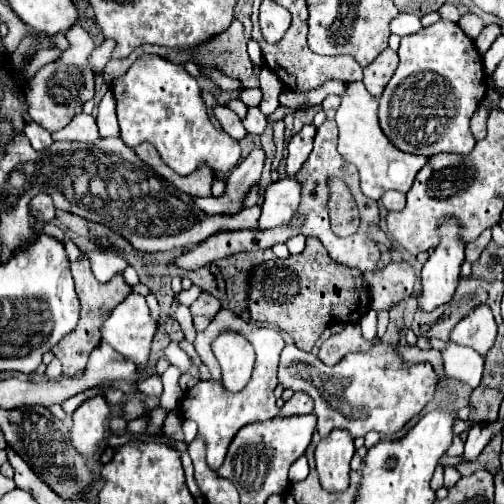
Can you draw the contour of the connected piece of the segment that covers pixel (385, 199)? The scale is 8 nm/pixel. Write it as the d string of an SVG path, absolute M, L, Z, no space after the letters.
M388 190L388 192L380 198L380 202L384 204L384 208L386 208L386 210L402 210L402 208L404 208L404 204L406 204L406 196L404 196L404 194L400 194L400 192Z

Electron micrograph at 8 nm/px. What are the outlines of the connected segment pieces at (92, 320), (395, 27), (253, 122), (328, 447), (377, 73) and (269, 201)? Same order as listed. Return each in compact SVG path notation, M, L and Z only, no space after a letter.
M80 256L76 262L70 264L72 268L72 276L74 276L74 282L76 282L76 294L80 298L80 322L76 326L76 330L72 330L72 334L64 336L54 348L52 352L56 354L56 358L62 362L62 368L64 368L64 374L66 376L76 376L76 374L82 374L86 364L88 364L88 356L90 352L100 344L100 326L104 324L104 318L108 318L108 314L112 312L112 308L116 304L120 304L128 292L132 290L126 282L124 282L124 276L122 272L118 272L112 280L108 282L98 282L92 274L92 268L90 268L90 260L88 256Z
M398 14L392 24L390 24L392 34L396 36L408 36L408 34L416 34L422 30L422 22L418 16L414 14Z
M256 106L256 108L248 108L248 116L242 120L246 130L250 134L262 134L266 124L268 124L268 118L262 114L262 110Z
M334 430L316 446L316 472L326 492L344 492L350 482L350 460L354 456L354 440L346 430Z
M386 48L370 66L364 68L364 86L378 98L384 86L390 82L390 76L396 72L398 54Z
M284 178L272 182L266 188L262 216L258 228L276 228L288 222L300 204L300 182L296 178Z

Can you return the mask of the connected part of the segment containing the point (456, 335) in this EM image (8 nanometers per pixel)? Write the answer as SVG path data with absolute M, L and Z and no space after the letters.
M478 304L472 312L468 312L452 330L450 340L456 344L464 344L474 348L478 354L486 354L496 338L496 322L490 306Z

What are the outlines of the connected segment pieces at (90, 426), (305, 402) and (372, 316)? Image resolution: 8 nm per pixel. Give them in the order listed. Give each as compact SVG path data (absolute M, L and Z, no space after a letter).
M96 394L84 400L72 414L70 440L84 460L90 460L104 442L104 432L110 416L112 412L104 394Z
M298 390L298 392L294 392L294 396L280 408L280 416L308 414L308 412L312 412L312 408L314 408L314 400L312 400L306 392Z
M368 310L368 312L362 316L362 320L360 320L362 330L364 330L364 334L366 334L370 340L376 338L376 318L378 318L378 312L376 312L376 310Z

